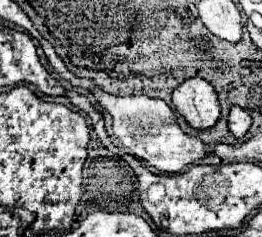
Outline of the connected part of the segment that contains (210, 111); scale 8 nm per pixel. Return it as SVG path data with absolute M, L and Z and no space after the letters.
M191 78L173 90L173 106L191 128L207 130L219 120L221 106L217 92L207 80Z

